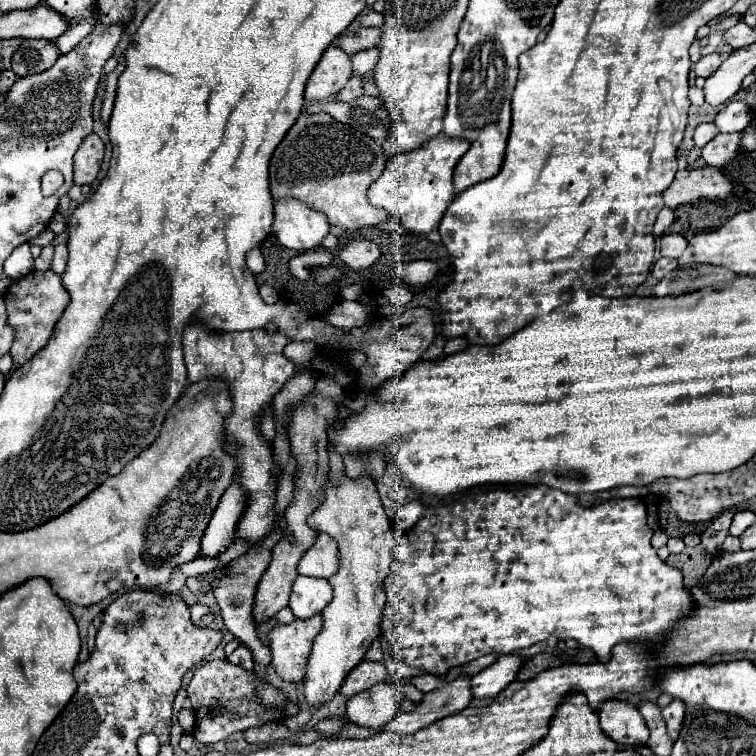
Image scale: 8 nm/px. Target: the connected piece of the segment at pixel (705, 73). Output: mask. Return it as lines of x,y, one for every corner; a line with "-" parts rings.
711,53
711,55
705,55
705,57
701,57
697,63
695,63
695,75
697,77
709,77
717,67
721,65
721,57
719,57
719,53

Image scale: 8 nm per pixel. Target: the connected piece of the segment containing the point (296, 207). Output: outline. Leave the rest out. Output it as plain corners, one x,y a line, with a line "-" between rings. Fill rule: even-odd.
279,201
275,207
273,233
281,245
297,253
313,251
321,247
325,235
329,235
329,221
323,213
307,209
299,201

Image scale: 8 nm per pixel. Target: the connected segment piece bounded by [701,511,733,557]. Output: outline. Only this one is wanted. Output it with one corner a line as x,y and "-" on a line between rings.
725,511
721,513
719,517
715,517
715,521
711,521
707,525
707,529
701,533
701,545
705,547
707,555
711,557
717,557
721,551
713,551
713,545
715,547
721,547
725,537
729,535
729,523
731,523
731,517
733,517
733,511

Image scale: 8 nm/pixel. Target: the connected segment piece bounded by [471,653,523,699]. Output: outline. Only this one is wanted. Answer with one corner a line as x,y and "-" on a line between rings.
499,655
499,659
479,671
471,679
471,693
477,699
487,699
487,697
497,697
517,675
521,667
521,657
519,655

